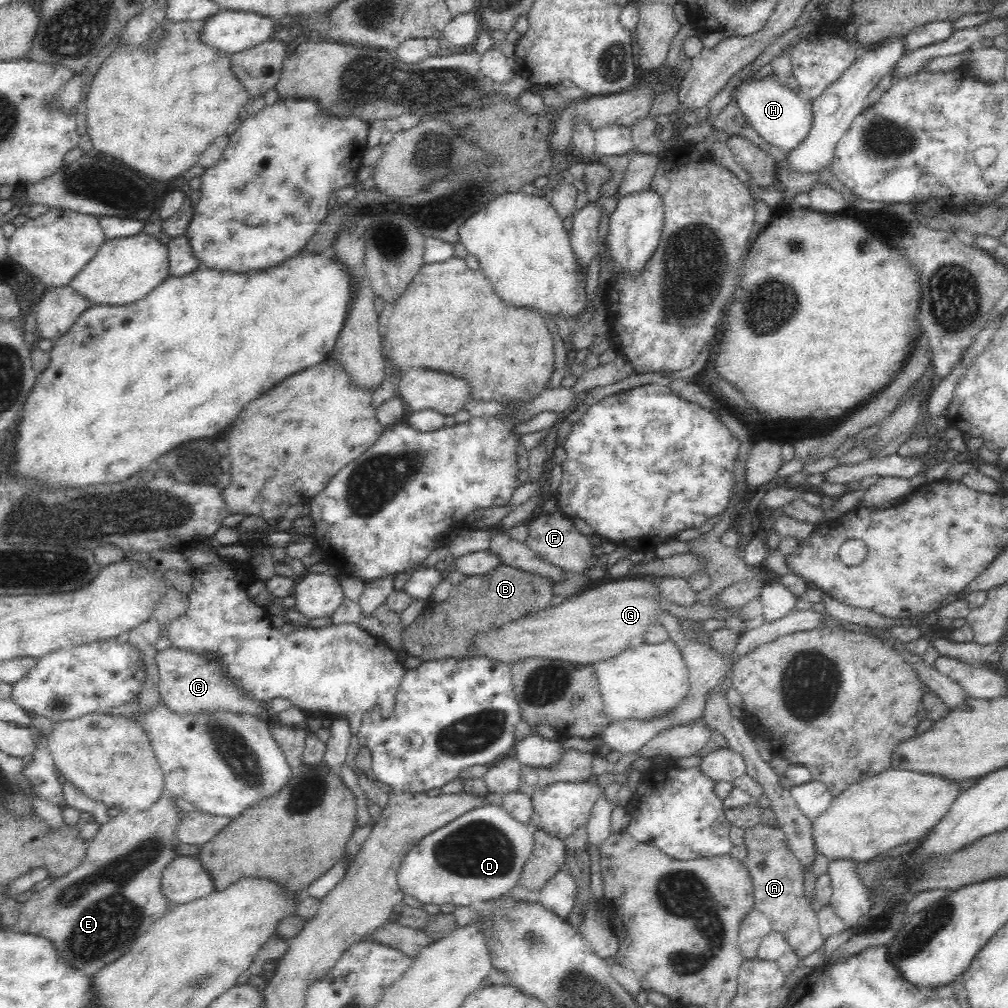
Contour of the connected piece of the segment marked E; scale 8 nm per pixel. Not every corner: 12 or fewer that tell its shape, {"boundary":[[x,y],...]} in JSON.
{"boundary":[[164,792],[100,825],[12,929],[88,977],[170,907],[184,812]]}

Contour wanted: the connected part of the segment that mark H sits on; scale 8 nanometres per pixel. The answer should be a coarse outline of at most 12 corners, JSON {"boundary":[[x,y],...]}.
{"boundary":[[756,70],[730,92],[754,131],[786,153],[806,138],[812,102]]}

